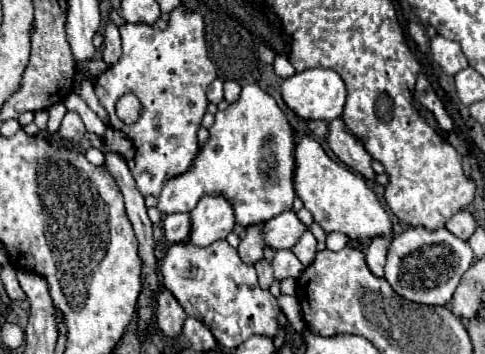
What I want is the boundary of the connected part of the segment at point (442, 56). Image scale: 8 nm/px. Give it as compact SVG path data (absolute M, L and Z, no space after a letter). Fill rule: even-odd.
M435 36L431 40L431 52L433 52L433 58L441 64L441 68L447 74L451 74L451 76L469 66L467 58L461 52L461 46L455 40L447 40L443 36Z

